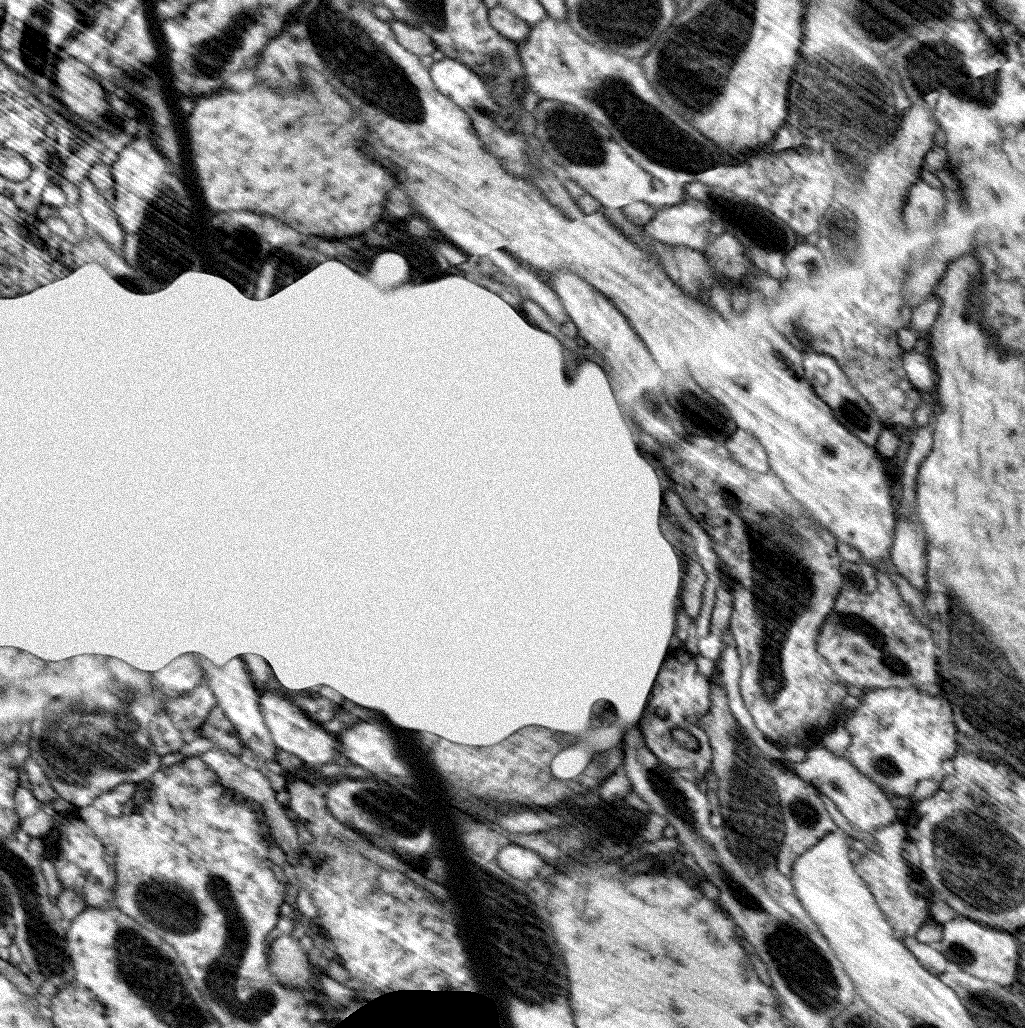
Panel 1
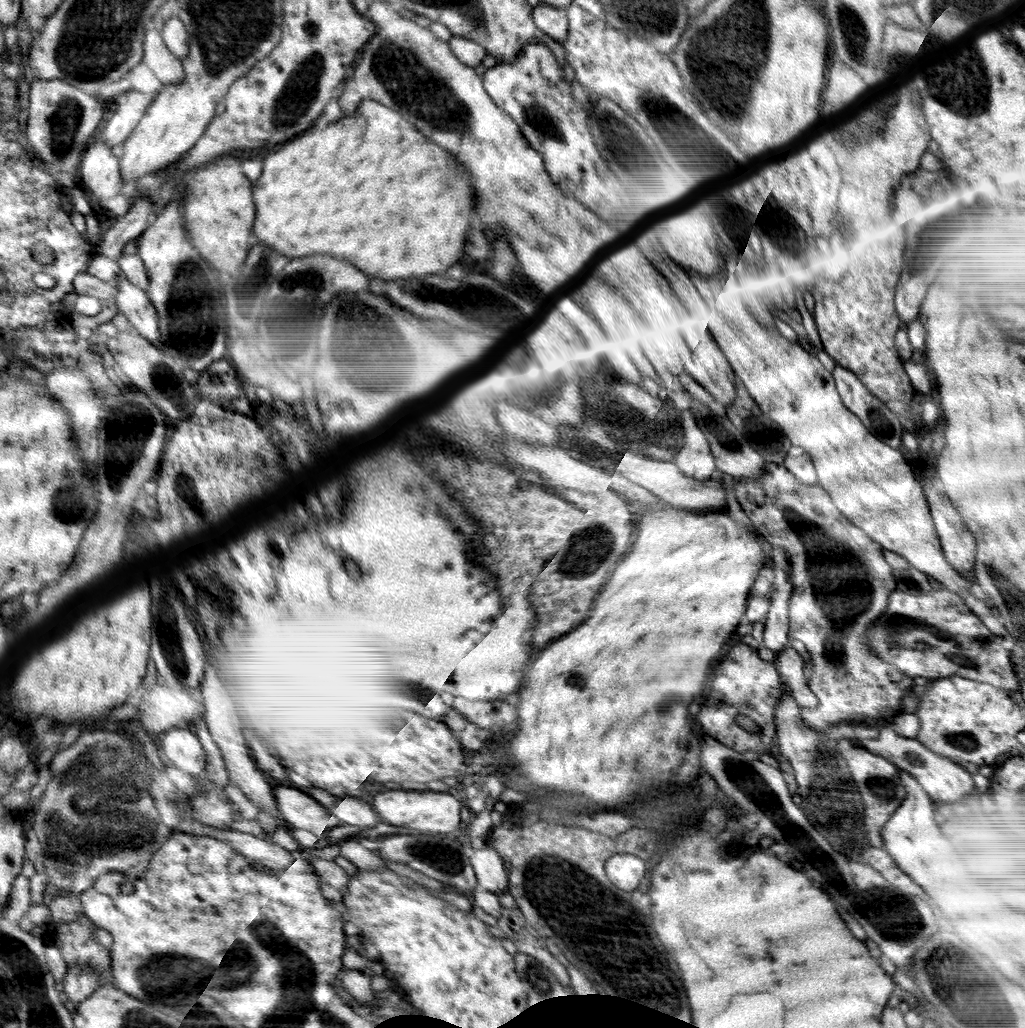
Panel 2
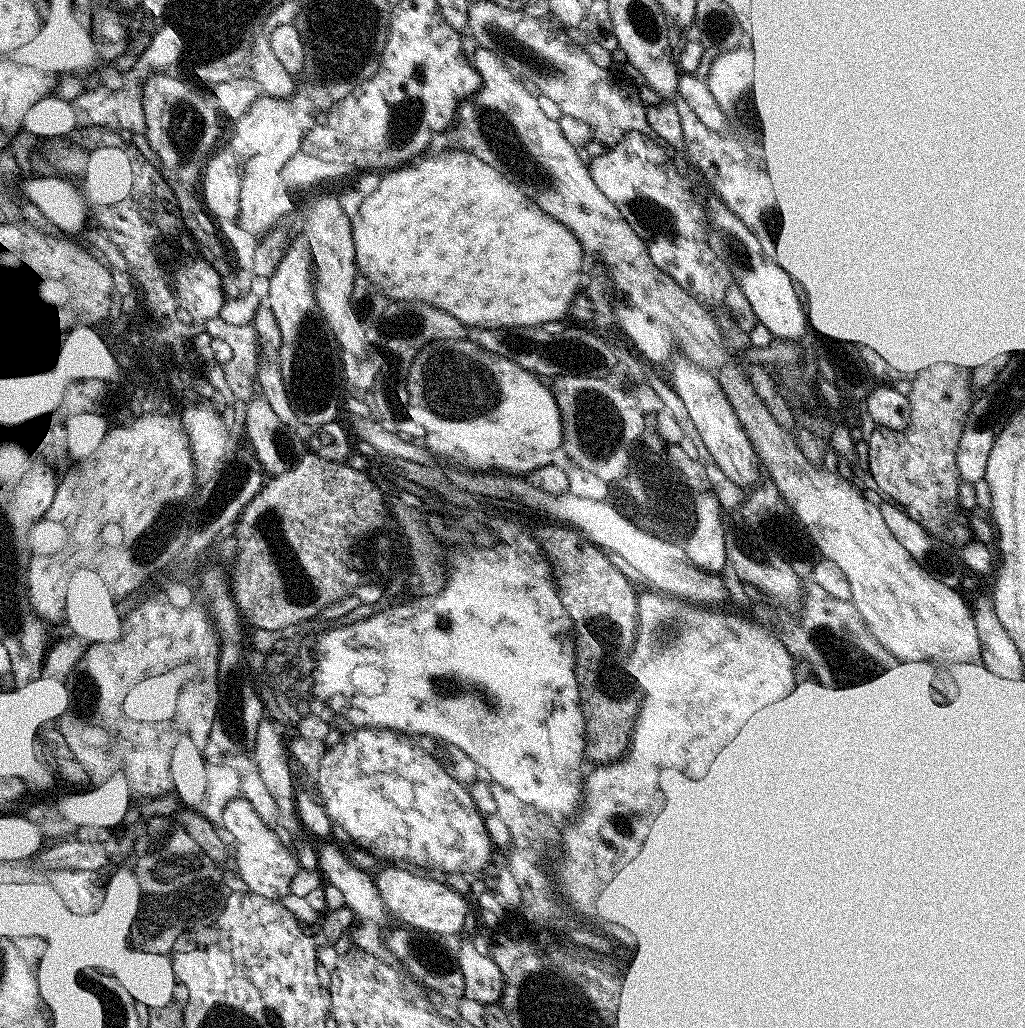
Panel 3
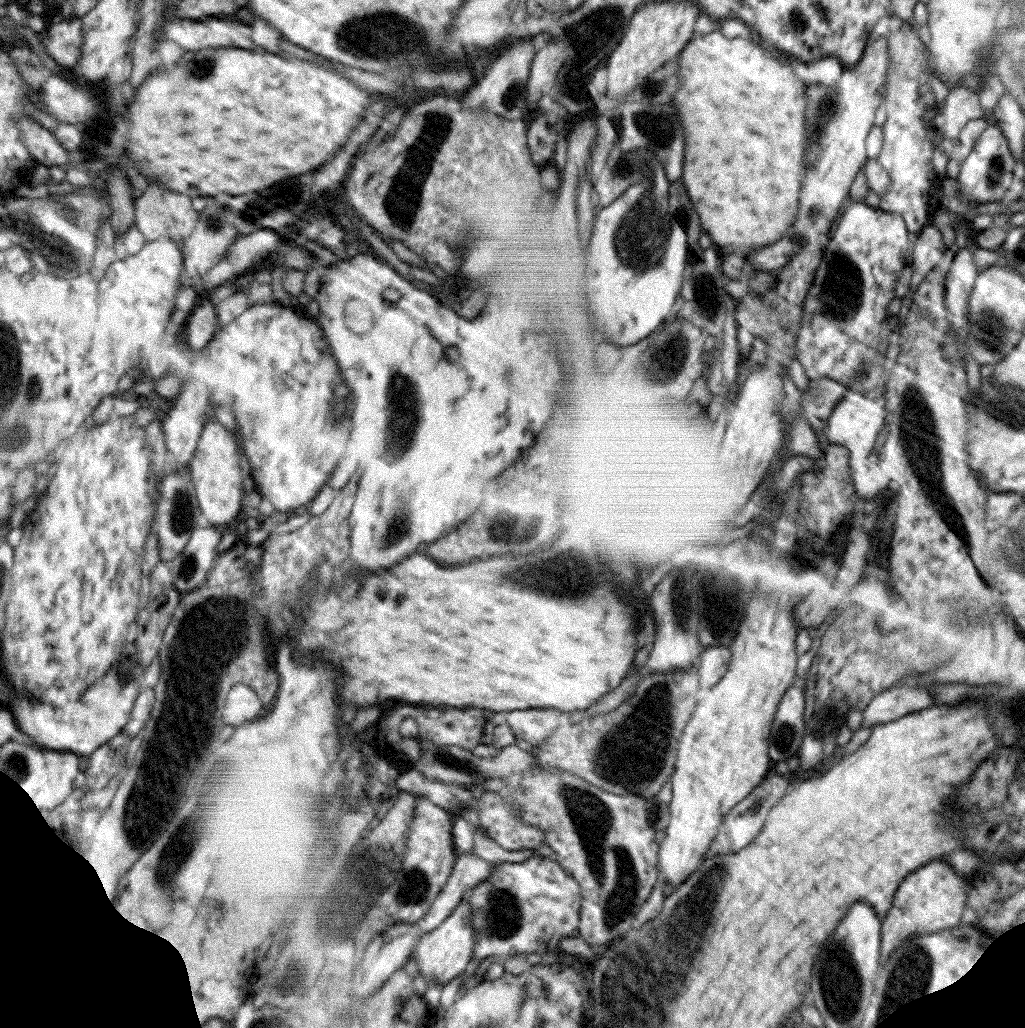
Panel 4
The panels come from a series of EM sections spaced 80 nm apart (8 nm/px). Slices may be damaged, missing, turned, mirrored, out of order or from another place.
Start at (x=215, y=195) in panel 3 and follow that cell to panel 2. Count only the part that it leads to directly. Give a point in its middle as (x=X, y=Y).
(x=101, y=172)

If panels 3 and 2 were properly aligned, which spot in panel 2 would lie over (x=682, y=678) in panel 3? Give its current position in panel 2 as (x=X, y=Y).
(x=673, y=563)

